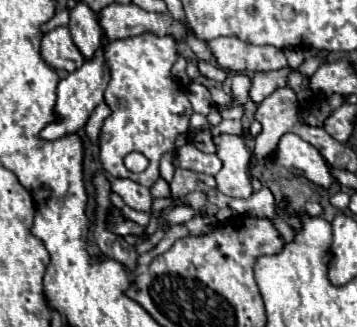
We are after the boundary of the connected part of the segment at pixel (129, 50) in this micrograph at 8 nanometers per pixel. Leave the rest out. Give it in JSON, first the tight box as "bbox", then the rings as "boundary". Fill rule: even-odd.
{"bbox":[100,32,192,188],"boundary":[[[146,32],[142,36],[108,42],[106,62],[112,78],[104,92],[104,100],[112,108],[112,114],[104,120],[100,132],[100,160],[110,176],[128,178],[152,188],[160,178],[160,158],[166,152],[176,154],[176,138],[182,132],[190,132],[192,106],[186,92],[172,76],[172,64],[176,58],[176,40],[172,36],[160,38]],[[134,150],[142,152],[150,160],[148,168],[140,174],[132,174],[124,166],[124,156]]]}

